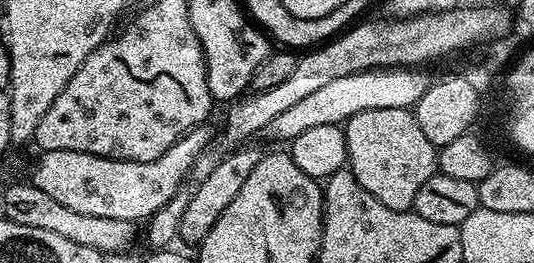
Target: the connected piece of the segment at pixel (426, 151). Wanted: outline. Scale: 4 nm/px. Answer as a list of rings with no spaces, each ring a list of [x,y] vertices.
[[[410,108],[403,109],[367,109],[367,113],[355,113],[343,124],[345,128],[345,140],[347,141],[348,170],[371,193],[371,197],[378,199],[387,209],[396,211],[408,211],[415,201],[415,193],[423,186],[423,181],[430,179],[437,171],[438,148],[419,129],[419,121],[416,114]]]

